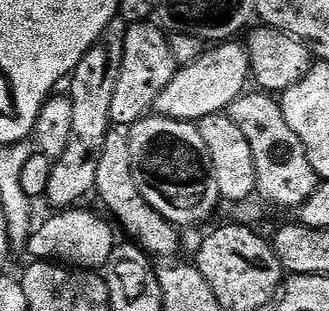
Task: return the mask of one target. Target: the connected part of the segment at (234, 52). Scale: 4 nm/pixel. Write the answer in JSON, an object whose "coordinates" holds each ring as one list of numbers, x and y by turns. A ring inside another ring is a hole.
{"coordinates":[[220,42,209,47,194,62,177,71,176,77,156,99,155,111,174,120,198,122,207,116,227,113,229,106,243,96,250,84,248,49,240,42]]}

